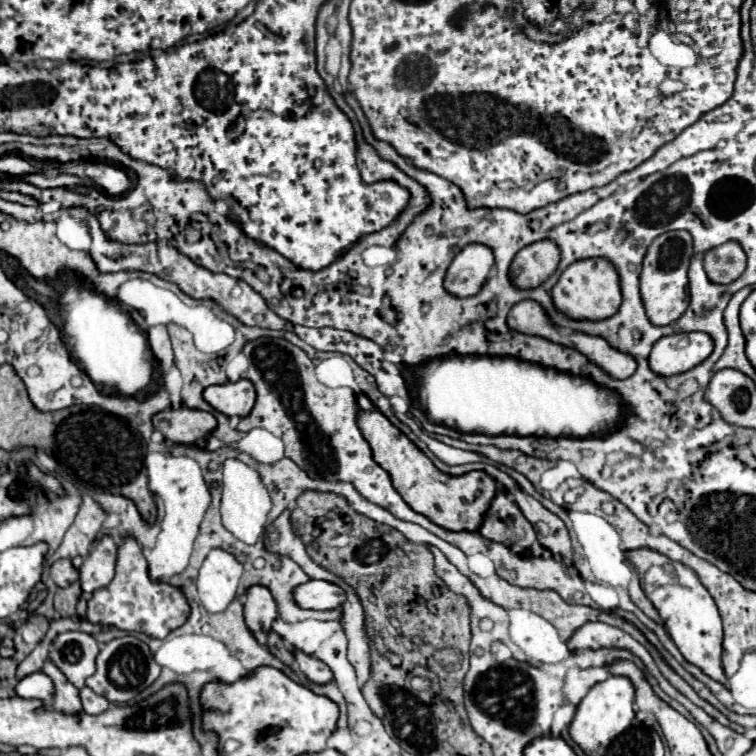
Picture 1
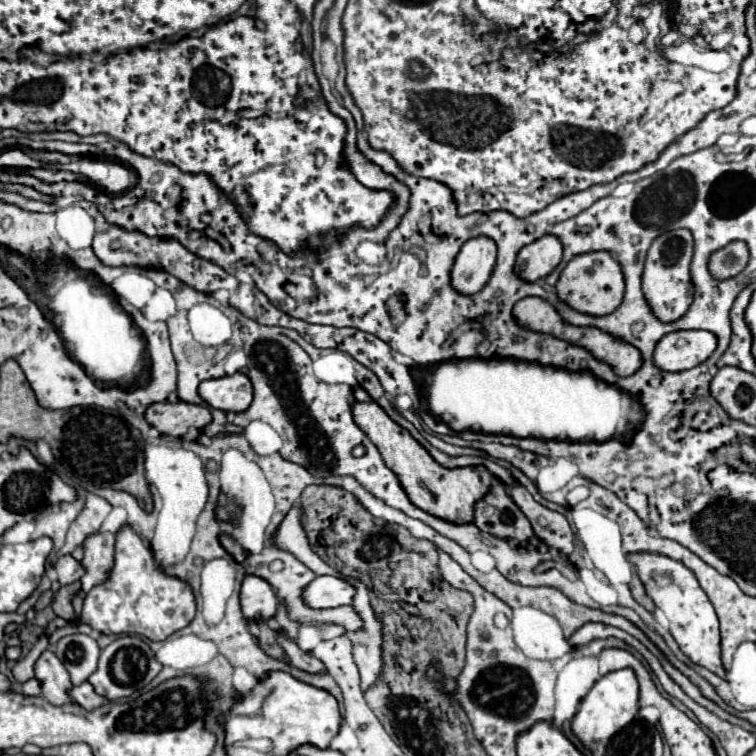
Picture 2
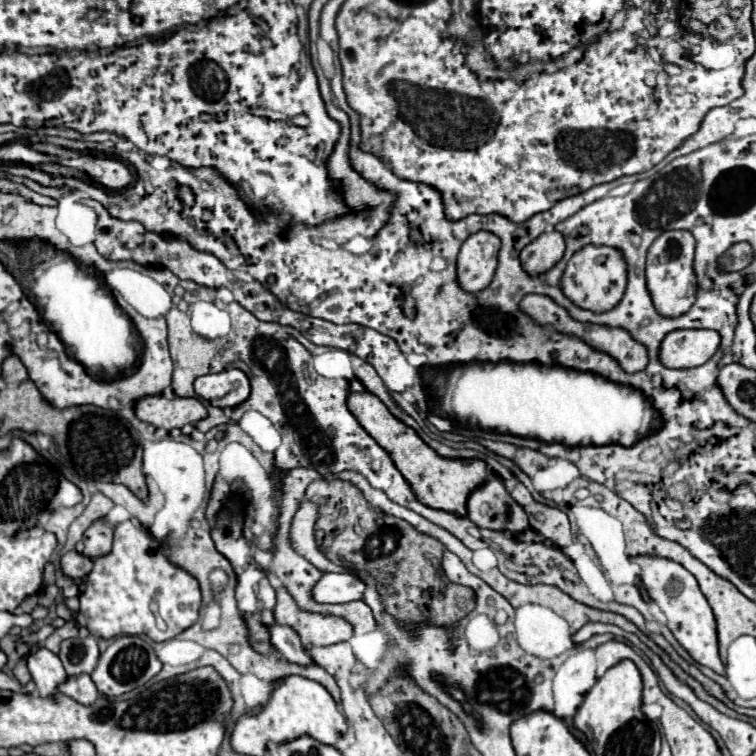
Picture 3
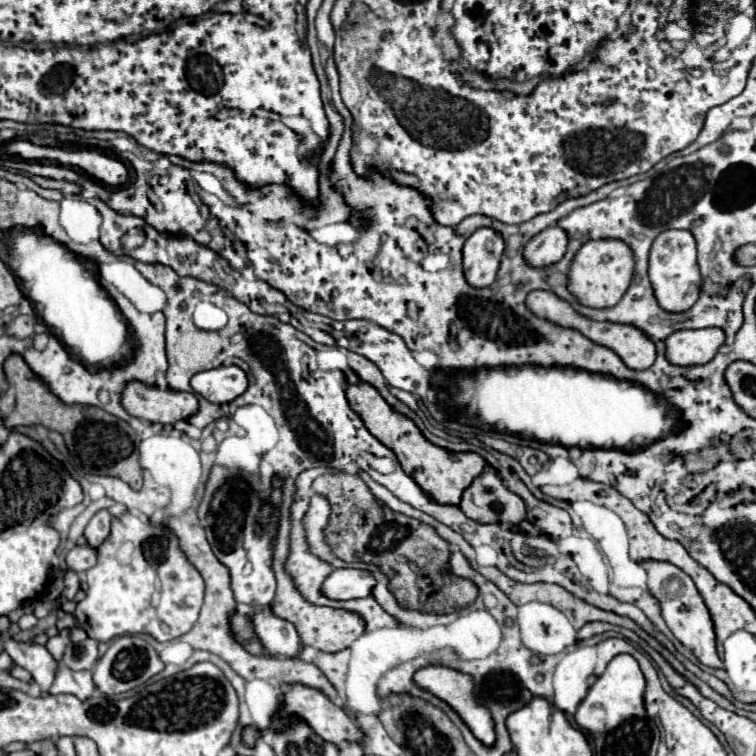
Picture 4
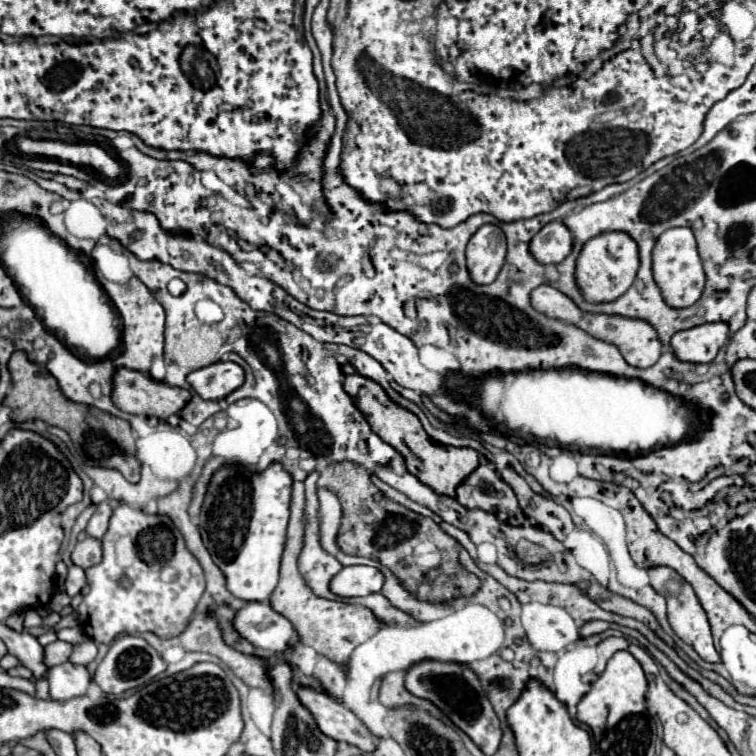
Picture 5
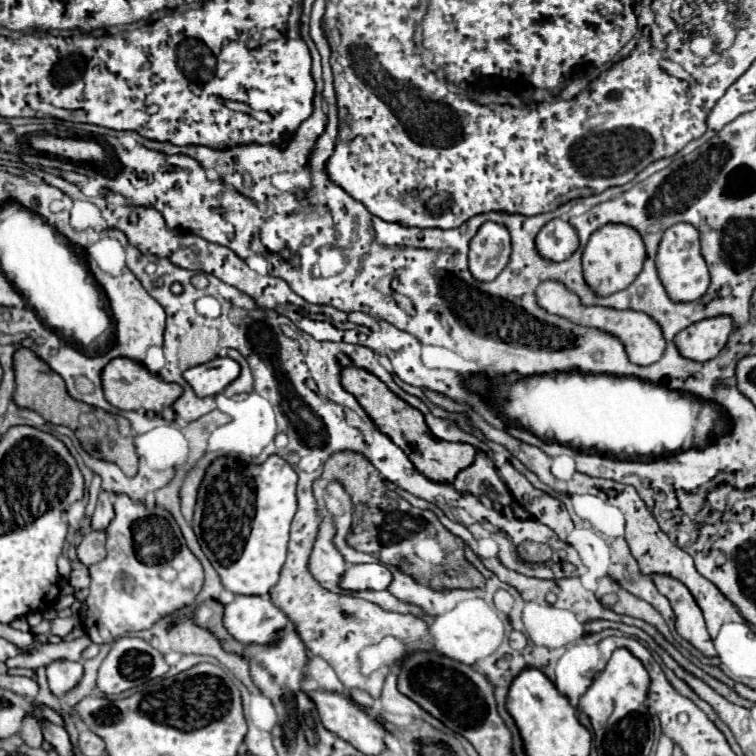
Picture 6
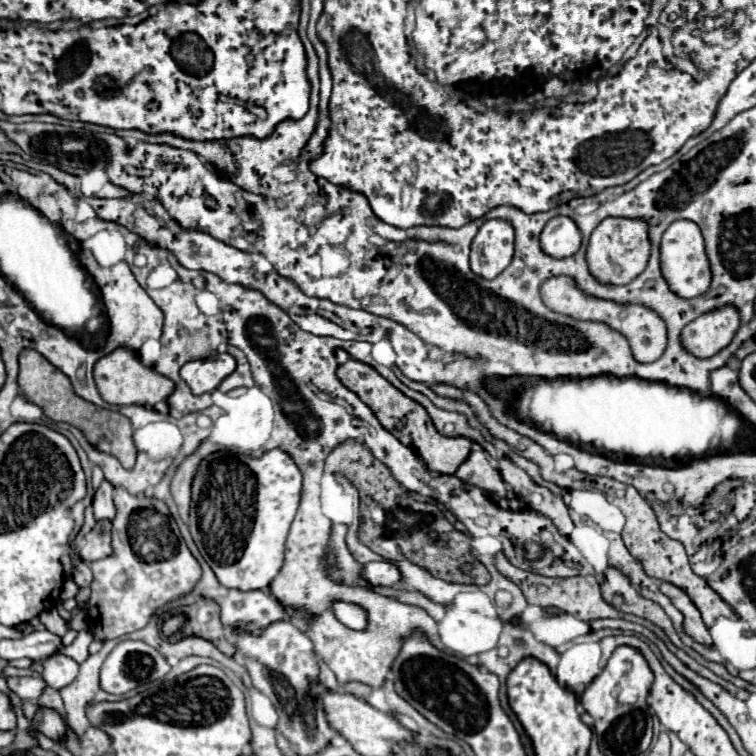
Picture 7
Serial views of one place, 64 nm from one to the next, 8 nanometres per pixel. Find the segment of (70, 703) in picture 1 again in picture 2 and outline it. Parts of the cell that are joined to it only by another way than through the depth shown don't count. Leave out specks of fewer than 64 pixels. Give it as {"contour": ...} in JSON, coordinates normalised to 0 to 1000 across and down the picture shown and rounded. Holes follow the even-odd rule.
{"contour":[[[58,860],[53,865],[53,870],[45,878],[45,897],[53,902],[56,921],[66,931],[87,931],[95,926],[90,921],[90,913],[95,910],[93,894],[71,862]]]}

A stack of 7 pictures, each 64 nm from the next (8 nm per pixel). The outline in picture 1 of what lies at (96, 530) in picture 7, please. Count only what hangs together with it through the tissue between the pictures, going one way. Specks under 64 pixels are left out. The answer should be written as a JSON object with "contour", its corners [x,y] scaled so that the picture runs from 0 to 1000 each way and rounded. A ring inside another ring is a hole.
{"contour":[[[82,738],[82,741],[74,741],[71,749],[66,751],[66,759],[71,765],[71,770],[85,778],[85,775],[93,775],[95,770],[101,770],[106,765],[106,757],[103,751],[95,749],[95,743],[90,738]]]}

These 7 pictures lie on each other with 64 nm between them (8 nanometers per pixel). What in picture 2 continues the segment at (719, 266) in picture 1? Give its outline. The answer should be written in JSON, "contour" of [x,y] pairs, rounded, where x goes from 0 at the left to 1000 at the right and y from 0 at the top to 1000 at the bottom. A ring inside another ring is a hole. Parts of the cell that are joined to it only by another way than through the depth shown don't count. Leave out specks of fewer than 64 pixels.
{"contour":[[[966,320],[960,328],[942,336],[937,354],[939,354],[942,365],[947,365],[950,370],[960,370],[960,368],[979,362],[987,354],[987,349],[989,349],[987,323],[984,320]]]}

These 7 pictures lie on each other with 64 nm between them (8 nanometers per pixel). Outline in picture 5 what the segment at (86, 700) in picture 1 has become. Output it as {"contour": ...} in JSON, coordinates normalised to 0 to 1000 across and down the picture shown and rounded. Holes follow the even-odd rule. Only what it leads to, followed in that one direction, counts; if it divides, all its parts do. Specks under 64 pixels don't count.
{"contour":[[[85,876],[63,884],[63,902],[69,926],[93,926],[114,918],[119,907],[119,892],[106,878]]]}

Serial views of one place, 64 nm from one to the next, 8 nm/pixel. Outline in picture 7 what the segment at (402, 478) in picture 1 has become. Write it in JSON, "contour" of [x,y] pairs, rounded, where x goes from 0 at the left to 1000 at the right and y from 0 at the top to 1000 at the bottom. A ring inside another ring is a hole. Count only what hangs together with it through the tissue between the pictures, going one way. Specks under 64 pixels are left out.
{"contour":[[[463,474],[463,476],[455,479],[452,484],[447,484],[444,497],[450,500],[450,505],[452,505],[458,513],[463,513],[466,519],[471,519],[471,521],[476,524],[476,529],[495,542],[495,548],[500,550],[500,556],[505,558],[505,563],[508,563],[513,571],[519,571],[534,590],[550,595],[553,606],[563,608],[571,622],[579,622],[579,624],[585,624],[585,627],[601,627],[603,619],[619,606],[622,590],[624,590],[624,582],[622,582],[622,579],[614,579],[614,577],[595,579],[595,577],[579,574],[579,569],[574,566],[571,553],[566,550],[566,545],[563,545],[553,532],[548,532],[545,526],[534,524],[526,513],[521,513],[521,511],[519,511],[508,497],[503,497],[492,484],[476,479],[476,476]]]}

